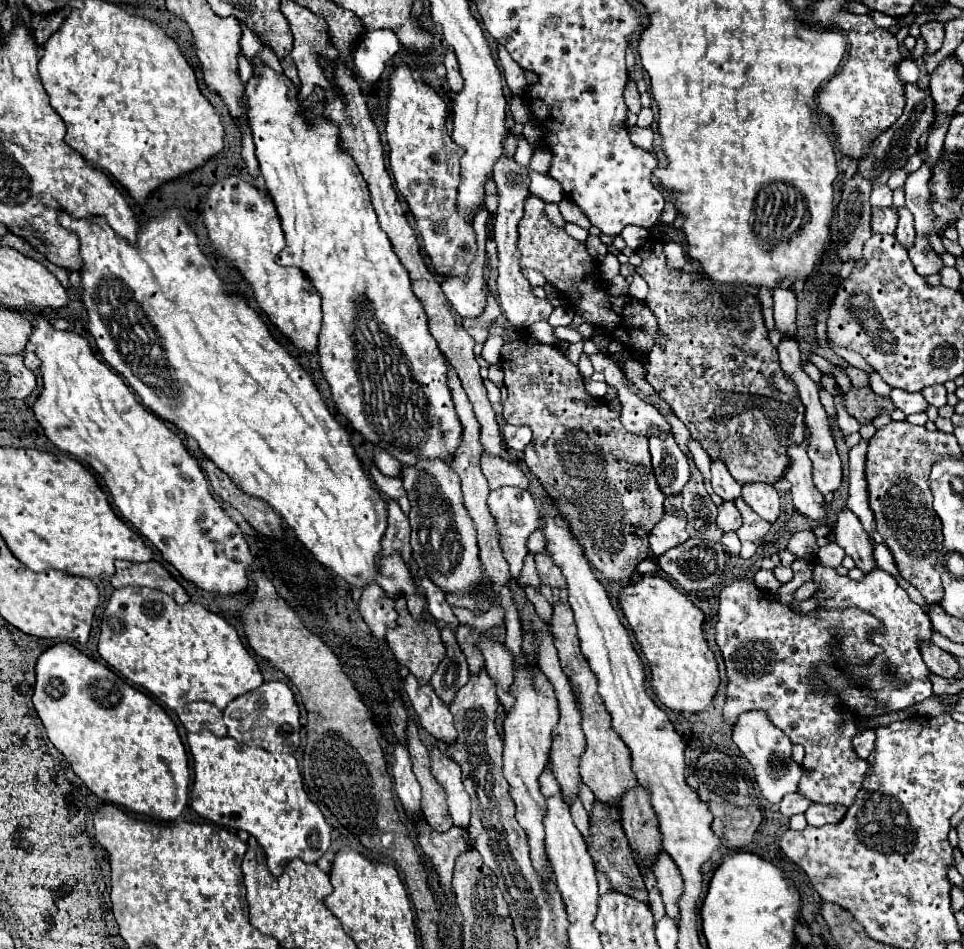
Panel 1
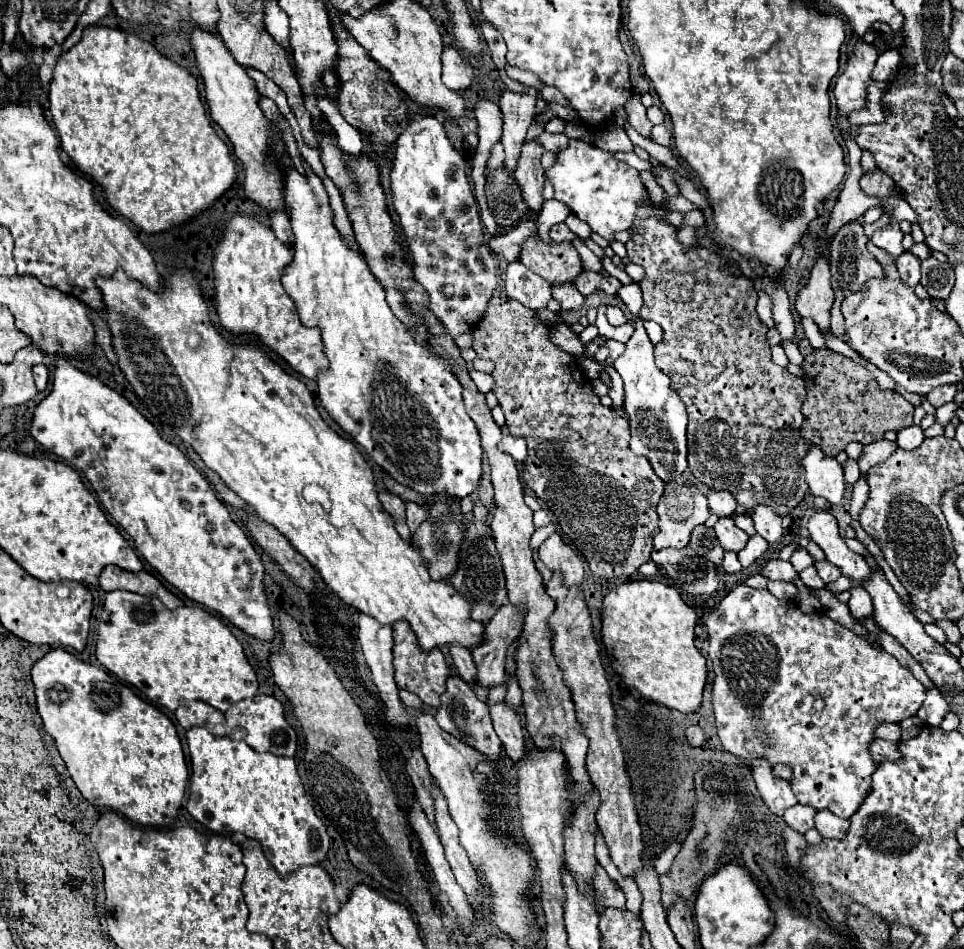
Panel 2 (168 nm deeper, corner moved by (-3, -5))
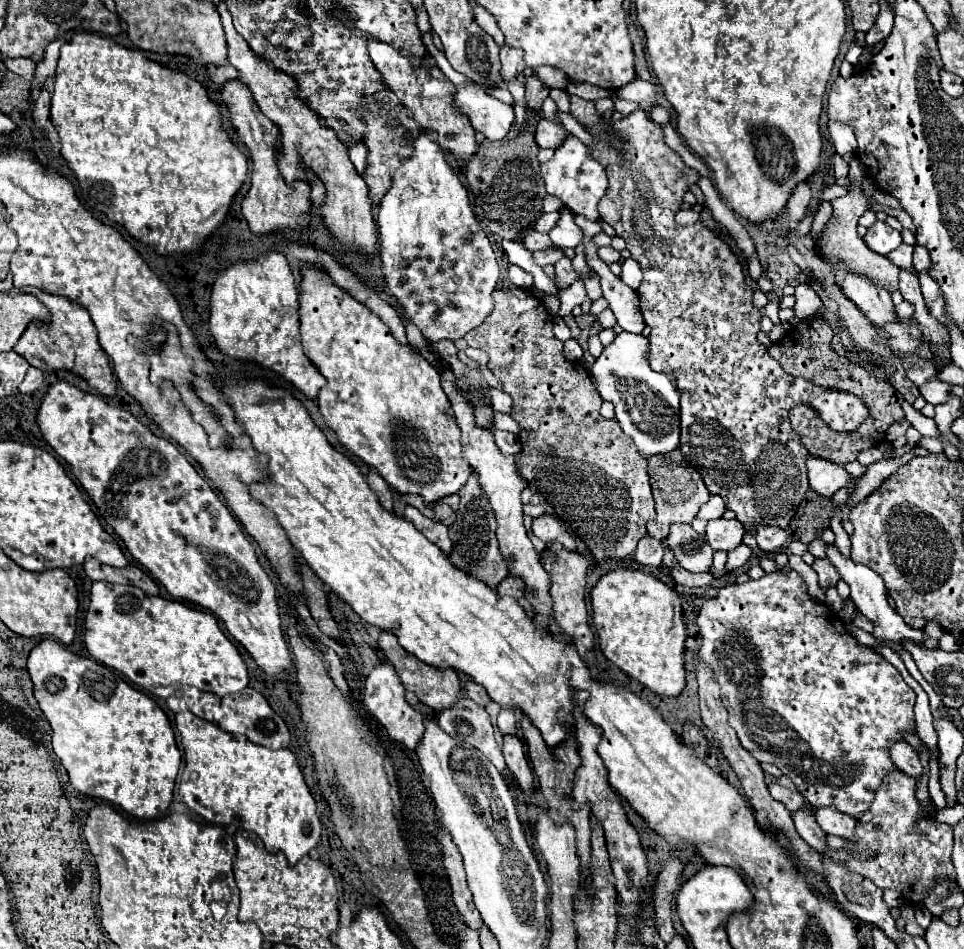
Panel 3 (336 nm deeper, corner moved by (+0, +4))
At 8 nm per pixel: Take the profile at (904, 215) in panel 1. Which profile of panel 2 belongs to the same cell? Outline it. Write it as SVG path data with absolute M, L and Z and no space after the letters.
M905 250L895 262L897 262L897 268L899 268L901 278L909 286L917 286L917 282L921 278L921 260L915 254L911 254L909 250Z

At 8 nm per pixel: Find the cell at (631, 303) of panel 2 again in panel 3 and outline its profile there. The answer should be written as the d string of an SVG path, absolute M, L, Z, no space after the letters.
M622 331L590 367L590 379L604 401L614 405L614 415L626 435L632 437L642 457L668 453L680 439L680 391L672 375L650 369L644 353L650 351L644 335Z

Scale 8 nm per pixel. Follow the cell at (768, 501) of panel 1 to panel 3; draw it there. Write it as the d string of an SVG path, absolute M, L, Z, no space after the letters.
M764 525L764 529L756 531L756 541L764 553L776 553L788 541L788 533L784 529L772 529Z

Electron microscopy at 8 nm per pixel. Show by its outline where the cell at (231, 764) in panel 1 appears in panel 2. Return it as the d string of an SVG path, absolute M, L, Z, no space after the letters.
M191 728L187 732L187 744L191 754L191 782L189 782L189 814L217 834L245 834L247 838L259 840L263 854L273 864L273 868L285 876L295 872L305 864L319 864L325 860L329 852L329 836L325 824L317 818L301 778L297 774L297 766L293 758L275 756L269 752L257 752L243 742L235 742L231 738L213 736L207 728Z

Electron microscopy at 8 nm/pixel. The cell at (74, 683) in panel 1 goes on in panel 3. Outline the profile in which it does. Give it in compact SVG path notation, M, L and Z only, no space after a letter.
M44 639L30 651L28 673L34 683L34 697L52 727L54 753L66 767L74 789L90 797L100 797L138 819L156 819L162 815L172 803L174 781L182 761L166 713L148 695L122 681L112 669L70 653L54 639Z

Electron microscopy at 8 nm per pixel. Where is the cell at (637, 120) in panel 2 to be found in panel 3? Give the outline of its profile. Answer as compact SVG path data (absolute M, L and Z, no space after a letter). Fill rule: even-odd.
M570 97L570 115L584 127L588 129L588 133L594 137L594 143L596 145L590 145L590 155L596 159L596 161L602 161L602 165L606 167L606 175L608 175L608 193L604 195L604 199L600 201L598 205L598 213L600 213L600 221L606 221L610 223L614 229L616 229L616 235L626 239L626 247L632 255L634 261L638 261L642 273L644 273L644 281L642 285L638 287L638 299L640 299L640 311L644 315L644 321L646 325L652 329L652 333L648 335L648 341L650 341L650 367L654 371L660 371L660 373L670 373L676 377L676 385L682 393L682 409L680 409L680 425L682 425L682 435L680 435L680 449L684 453L684 457L696 465L696 469L700 469L700 475L706 483L706 489L714 495L720 495L724 499L724 505L726 509L734 511L736 513L736 519L744 525L744 527L758 527L758 525L774 525L774 527L780 527L780 529L786 529L788 523L792 521L792 517L796 515L796 509L798 505L802 503L804 499L804 493L808 491L808 479L806 479L806 457L808 453L804 453L804 447L800 445L800 441L796 441L796 433L792 433L792 427L790 427L790 421L788 421L788 411L794 407L794 405L808 405L810 409L814 409L818 413L818 417L836 433L852 433L856 431L864 419L868 417L868 407L864 401L860 401L856 395L848 393L848 391L838 391L838 389L826 389L826 387L820 387L808 379L798 379L798 377L792 377L788 375L780 363L776 359L772 359L768 355L768 349L758 343L756 339L756 333L760 331L760 317L762 317L762 311L756 309L752 305L752 287L746 283L746 277L742 273L742 265L738 261L738 257L734 255L734 251L716 235L712 233L712 230L702 225L702 223L696 223L696 225L688 225L688 227L680 227L676 225L674 217L676 213L680 211L682 207L682 197L684 193L696 185L698 181L698 175L694 173L694 169L690 169L688 165L684 165L684 161L680 159L680 155L676 151L672 151L666 143L664 143L664 131L660 125L656 125L648 113L636 109L632 111L630 115L626 115L622 121L604 121L602 115L596 111L594 103L592 101L586 101L586 99L580 99L580 97ZM610 135L616 135L620 141L622 141L622 151L616 151L614 147L610 147L608 143L608 137Z

